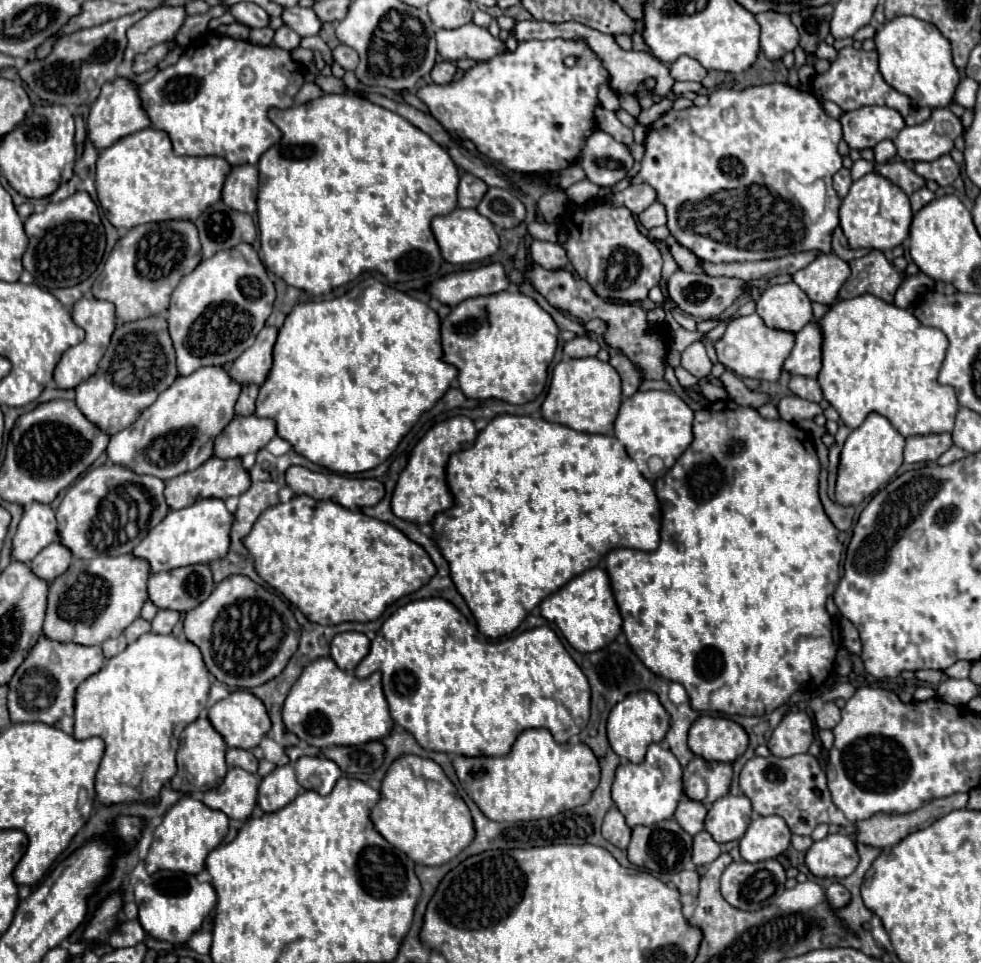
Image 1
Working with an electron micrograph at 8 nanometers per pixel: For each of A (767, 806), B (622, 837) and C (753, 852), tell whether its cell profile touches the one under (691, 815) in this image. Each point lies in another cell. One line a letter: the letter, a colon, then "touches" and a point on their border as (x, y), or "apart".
A: apart
B: apart
C: apart

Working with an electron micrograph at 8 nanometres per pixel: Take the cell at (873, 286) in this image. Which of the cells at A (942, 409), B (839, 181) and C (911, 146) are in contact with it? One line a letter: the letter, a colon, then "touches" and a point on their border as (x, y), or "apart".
A: touches (869, 294)
B: apart
C: apart

